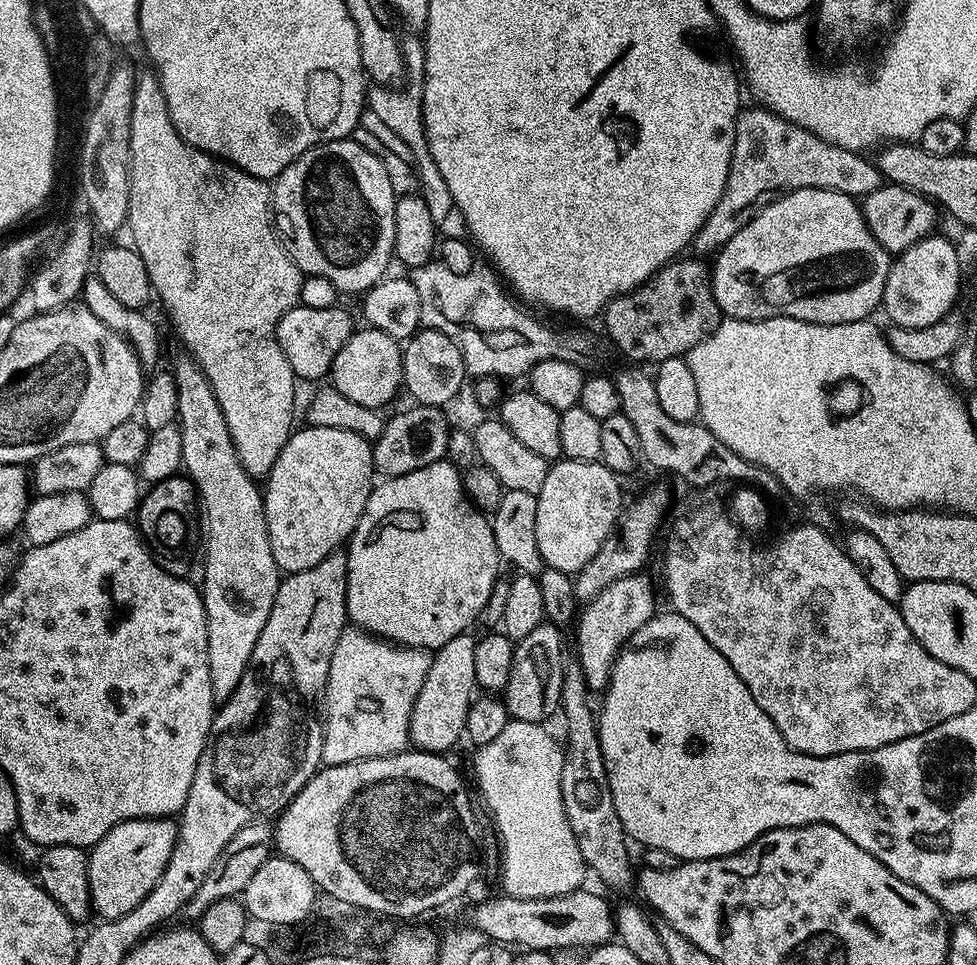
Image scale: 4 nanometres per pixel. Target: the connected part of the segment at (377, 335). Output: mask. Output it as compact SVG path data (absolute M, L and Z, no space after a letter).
M364 326L361 332L360 329L353 331L352 337L346 342L346 346L342 346L342 350L338 350L338 358L334 358L330 373L331 387L336 388L338 393L344 394L346 398L350 398L351 402L356 402L361 406L384 410L396 395L401 395L404 382L404 375L402 374L403 357L401 341L390 338L390 334L386 334L382 330Z

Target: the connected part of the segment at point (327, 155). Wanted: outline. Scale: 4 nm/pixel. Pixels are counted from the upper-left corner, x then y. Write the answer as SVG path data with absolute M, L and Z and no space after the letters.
M345 138L343 140L328 140L325 144L316 144L310 150L306 150L295 160L290 162L290 166L286 166L286 170L282 170L272 184L272 210L274 213L274 227L284 245L288 249L288 255L300 268L305 276L317 276L318 278L326 278L326 282L330 282L335 286L337 293L357 292L363 294L369 288L380 283L385 279L388 263L394 260L394 206L398 199L398 191L392 185L392 176L388 173L388 168L371 152L368 148L363 148L356 141L356 138Z

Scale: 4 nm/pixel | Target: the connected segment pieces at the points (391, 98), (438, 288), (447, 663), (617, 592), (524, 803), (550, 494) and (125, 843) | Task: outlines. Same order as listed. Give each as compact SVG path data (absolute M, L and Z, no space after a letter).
M419 39L403 41L404 76L408 85L401 86L372 86L366 92L366 108L369 113L376 115L376 120L388 132L393 132L402 143L408 147L412 160L416 163L416 172L420 175L419 195L423 196L426 206L430 209L430 218L434 218L437 226L444 226L448 215L456 212L456 203L450 194L450 186L446 186L446 178L438 174L438 166L430 154L428 139L424 133L424 45Z
M429 262L421 268L411 269L410 279L414 290L418 290L421 325L446 334L446 338L450 338L459 346L464 359L464 371L469 377L523 377L535 364L547 360L570 362L574 366L587 369L588 364L594 363L600 356L600 344L598 341L592 340L590 333L555 332L550 325L542 324L534 317L527 316L523 312L525 309L506 291L505 285L498 279L495 271L473 270L466 274L454 274L454 270L450 270L450 266L446 266L442 262Z
M472 634L455 636L431 653L426 682L422 682L422 690L418 690L414 710L410 712L408 739L413 749L444 754L465 735L466 714L474 699L472 691L478 688L474 678L476 641L477 637Z
M633 574L618 578L602 594L598 594L593 600L587 601L579 609L576 628L576 652L575 659L580 662L580 669L584 675L584 681L589 693L600 694L608 687L608 679L612 677L612 664L616 661L616 655L628 643L646 622L650 622L652 616L657 615L656 596L648 585L644 574Z
M509 719L506 730L486 746L475 749L472 772L480 787L480 796L492 815L496 836L500 839L500 884L503 895L526 900L558 898L577 891L586 877L586 865L582 850L570 830L566 810L562 806L562 762L564 749L561 741L556 741L547 732L544 724L522 722Z
M561 458L549 467L546 482L542 482L542 490L536 495L537 522L534 525L537 534L534 547L547 567L575 574L586 566L586 562L590 562L590 558L594 558L594 554L598 554L602 542L606 542L606 534L614 530L616 519L620 516L620 480L621 477L611 472L600 460L578 462Z
M172 818L158 820L127 820L108 831L100 841L88 852L88 877L90 878L90 898L92 911L101 921L122 918L122 914L130 914L134 906L143 902L150 890L162 878L162 870L170 862L170 854L176 845L177 821Z

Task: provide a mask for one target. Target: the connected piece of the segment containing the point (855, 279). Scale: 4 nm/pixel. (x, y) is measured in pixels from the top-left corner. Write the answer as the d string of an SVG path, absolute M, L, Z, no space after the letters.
M803 188L787 192L785 196L778 197L774 203L767 204L749 224L742 226L742 230L738 230L738 234L734 234L734 238L730 238L718 249L710 264L712 293L718 302L721 313L734 320L765 320L775 316L789 316L811 324L849 324L869 319L873 315L871 312L875 308L877 311L881 307L886 290L886 278L892 261L893 257L880 245L878 238L869 228L868 220L864 216L864 209L858 203L857 197L847 196L838 190Z

